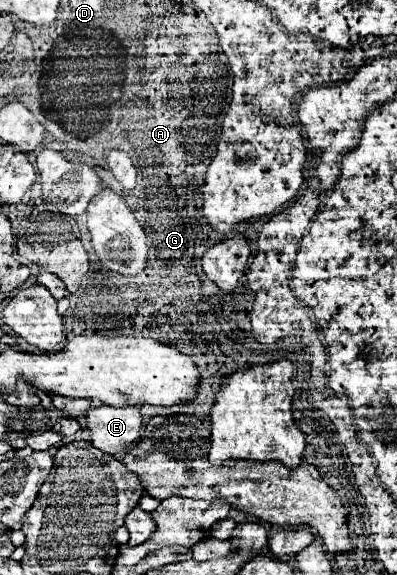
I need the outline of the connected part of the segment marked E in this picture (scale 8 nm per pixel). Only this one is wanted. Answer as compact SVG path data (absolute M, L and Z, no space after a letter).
M99 405L87 413L87 429L93 433L93 447L113 457L125 455L139 439L139 407Z

